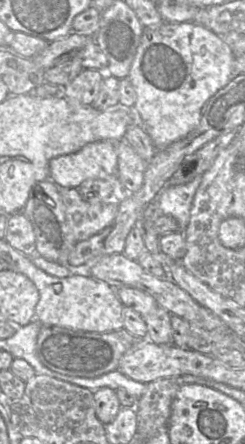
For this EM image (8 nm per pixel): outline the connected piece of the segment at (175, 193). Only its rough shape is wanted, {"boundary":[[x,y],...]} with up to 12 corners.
{"boundary":[[201,178],[165,186],[156,199],[163,215],[177,220],[180,232]]}

